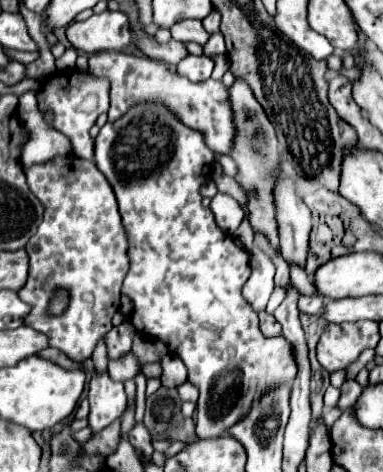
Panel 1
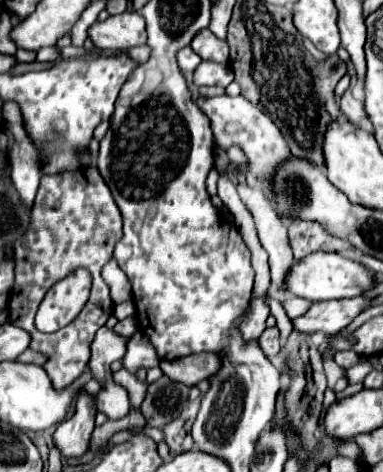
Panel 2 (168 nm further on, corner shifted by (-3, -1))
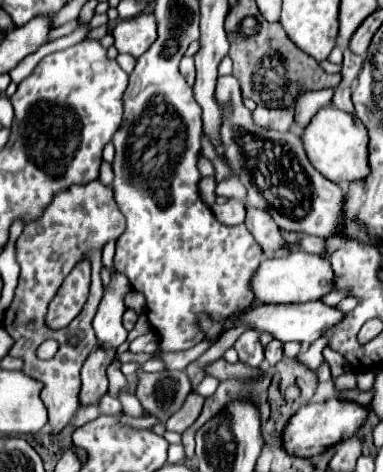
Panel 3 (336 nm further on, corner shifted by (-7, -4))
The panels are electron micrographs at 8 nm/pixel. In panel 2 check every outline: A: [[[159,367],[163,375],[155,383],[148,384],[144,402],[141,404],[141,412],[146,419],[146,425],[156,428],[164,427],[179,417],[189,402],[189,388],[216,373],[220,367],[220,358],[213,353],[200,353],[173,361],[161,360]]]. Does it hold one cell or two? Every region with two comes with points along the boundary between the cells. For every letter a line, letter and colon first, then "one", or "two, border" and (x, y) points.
A: two, border (163, 374), (176, 381), (189, 387)

